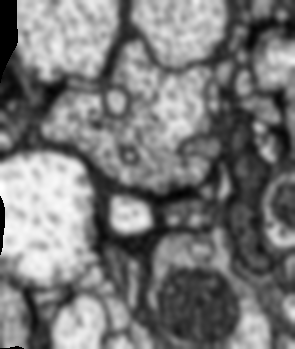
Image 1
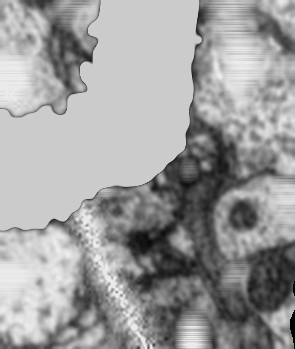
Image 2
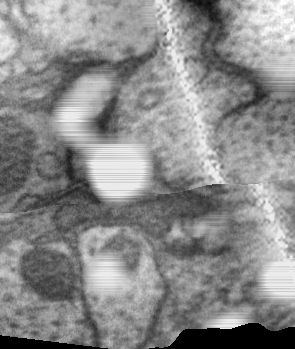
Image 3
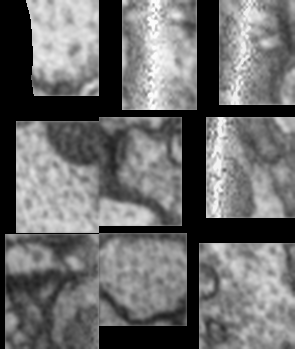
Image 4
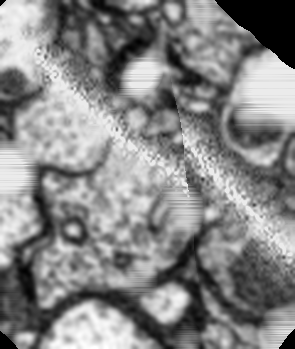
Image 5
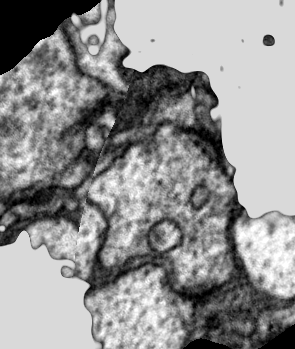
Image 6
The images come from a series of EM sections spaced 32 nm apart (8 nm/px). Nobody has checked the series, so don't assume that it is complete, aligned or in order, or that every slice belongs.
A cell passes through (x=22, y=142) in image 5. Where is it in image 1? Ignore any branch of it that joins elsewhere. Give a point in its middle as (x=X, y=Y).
(x=185, y=19)

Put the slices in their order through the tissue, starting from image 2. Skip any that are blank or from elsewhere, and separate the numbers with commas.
2, 4, 6, 3, 1, 5

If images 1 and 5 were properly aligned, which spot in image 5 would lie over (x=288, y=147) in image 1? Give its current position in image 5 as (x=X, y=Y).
(x=208, y=86)

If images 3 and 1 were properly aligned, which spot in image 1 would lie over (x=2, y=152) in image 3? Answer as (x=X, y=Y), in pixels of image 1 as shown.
(x=192, y=296)

